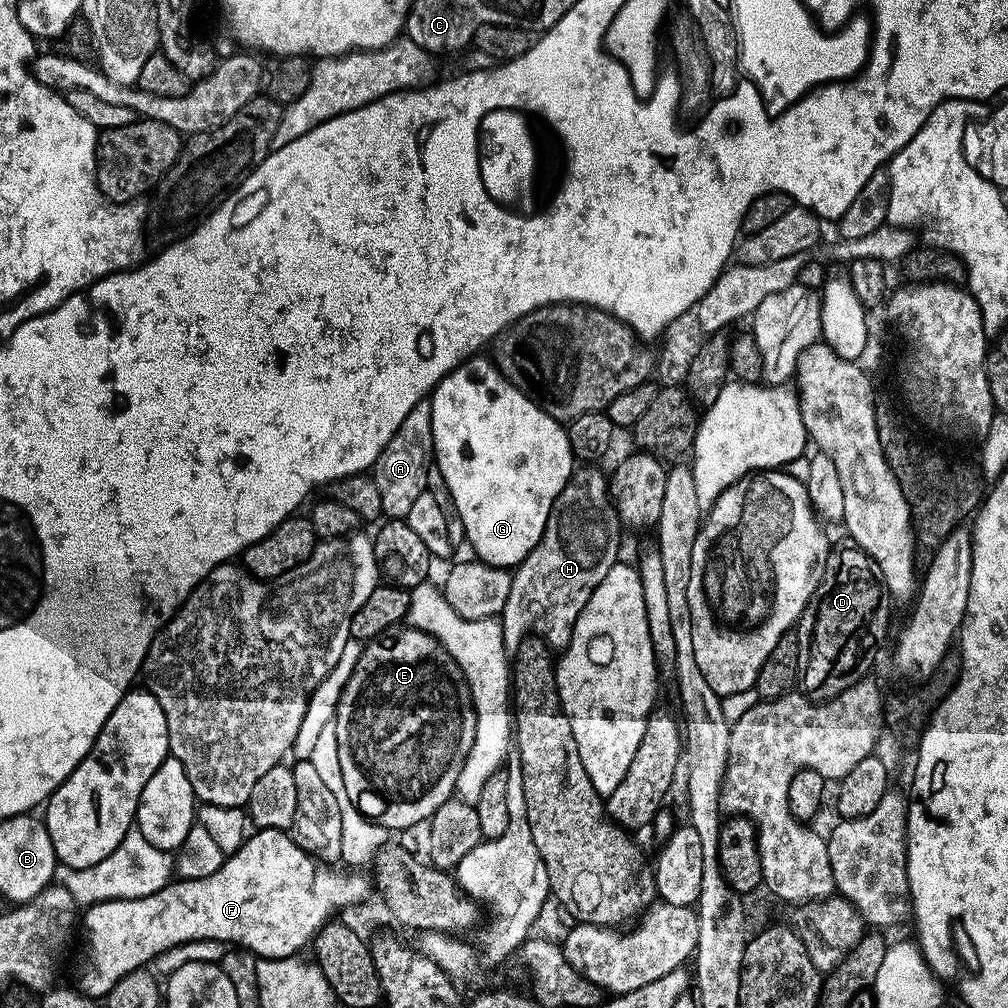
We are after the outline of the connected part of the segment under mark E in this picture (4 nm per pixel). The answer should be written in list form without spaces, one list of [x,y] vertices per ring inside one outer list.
[[[411,626],[389,628],[363,645],[336,704],[338,762],[355,808],[383,828],[412,828],[431,821],[442,802],[453,799],[464,760],[474,746],[476,711],[464,671],[430,634]]]

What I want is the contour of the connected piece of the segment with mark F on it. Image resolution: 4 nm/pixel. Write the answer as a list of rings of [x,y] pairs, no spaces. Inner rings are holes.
[[[261,828],[253,833],[209,876],[177,879],[140,900],[101,900],[93,903],[89,907],[92,909],[82,916],[82,928],[88,931],[88,957],[80,968],[79,991],[93,998],[107,997],[116,983],[126,978],[126,974],[151,965],[166,950],[195,940],[220,940],[225,946],[239,946],[265,960],[285,960],[288,956],[303,953],[300,951],[315,941],[324,924],[322,918],[326,918],[324,914],[328,910],[328,902],[318,900],[318,894],[310,890],[310,866],[304,860],[303,850],[292,841],[287,831]]]

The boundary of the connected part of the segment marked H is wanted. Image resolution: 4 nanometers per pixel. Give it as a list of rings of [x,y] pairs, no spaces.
[[[575,484],[565,488],[564,493],[554,501],[542,538],[512,572],[510,594],[506,597],[506,606],[498,617],[504,635],[504,645],[510,654],[516,653],[520,643],[531,635],[539,636],[549,649],[567,648],[572,637],[572,627],[576,625],[576,619],[582,614],[586,602],[599,584],[604,583],[606,574],[610,574],[617,567],[616,555],[620,552],[622,525],[614,515],[611,503],[592,504],[592,500],[599,498],[599,490],[587,488],[584,484]]]

